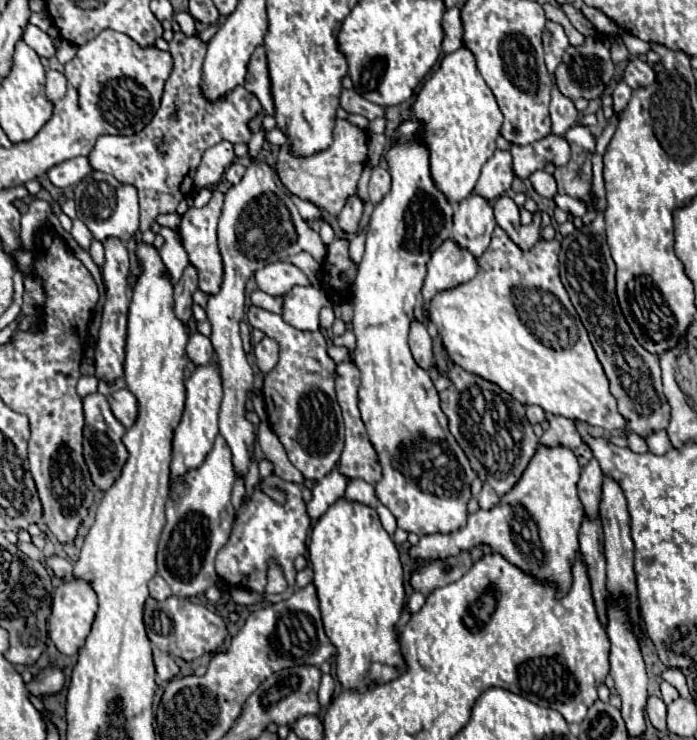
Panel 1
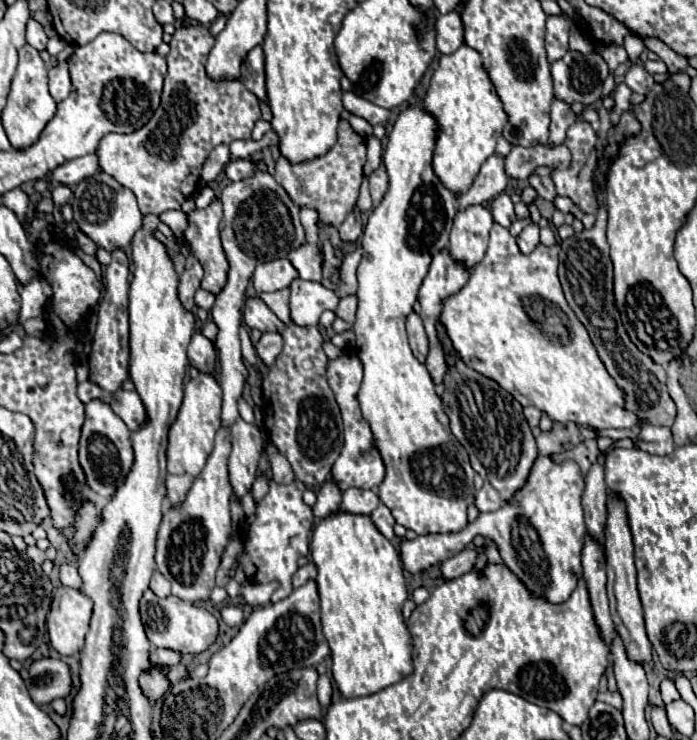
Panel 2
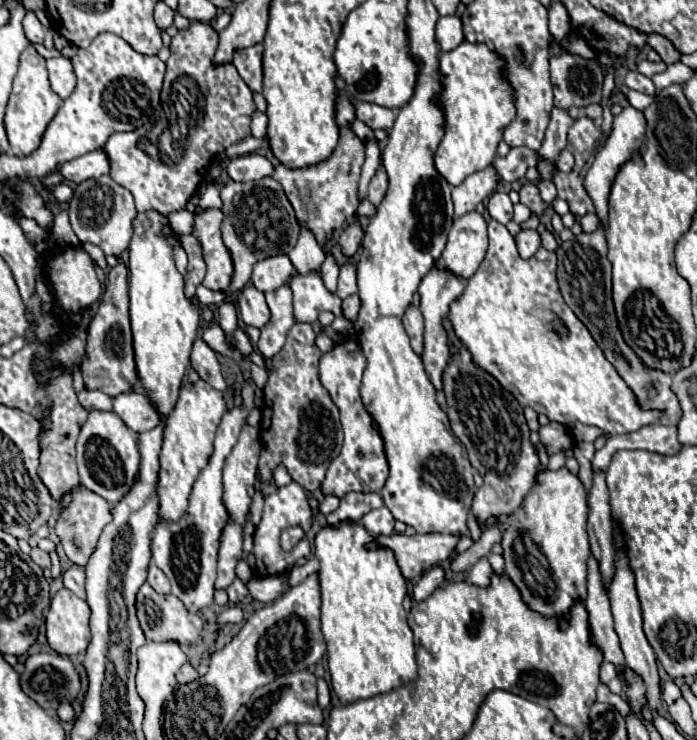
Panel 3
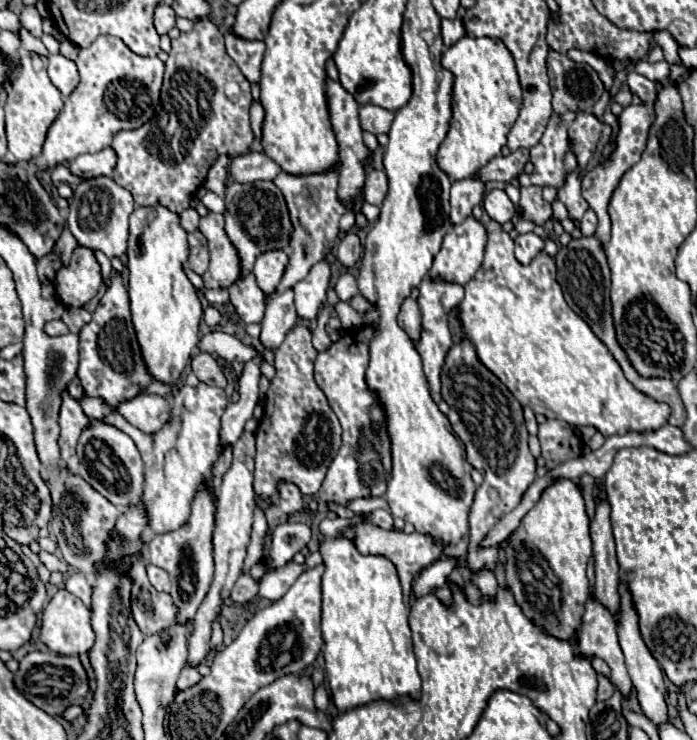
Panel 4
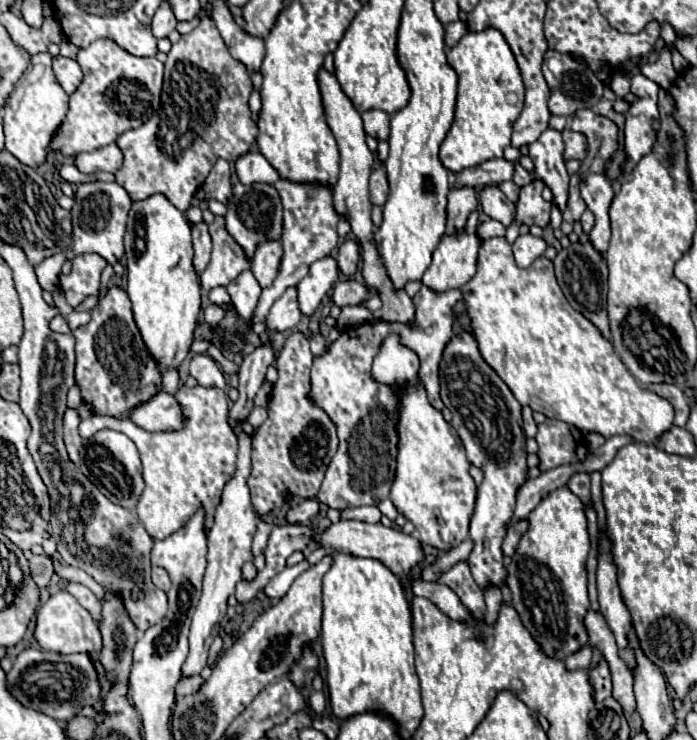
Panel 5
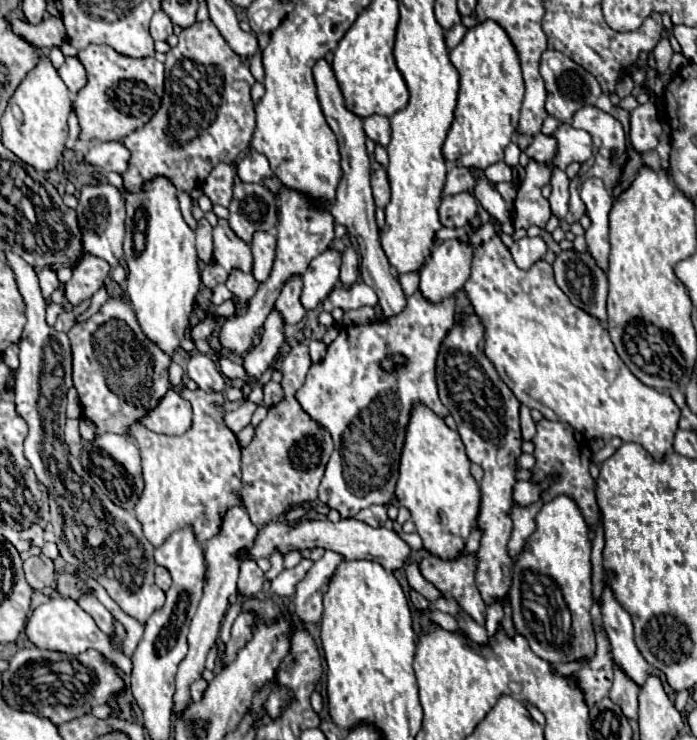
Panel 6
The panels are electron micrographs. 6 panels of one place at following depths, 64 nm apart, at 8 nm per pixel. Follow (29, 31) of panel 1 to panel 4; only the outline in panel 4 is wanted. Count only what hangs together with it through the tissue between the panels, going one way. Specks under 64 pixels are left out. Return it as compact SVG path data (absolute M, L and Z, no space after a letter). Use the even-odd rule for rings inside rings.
M24 6L22 8L22 14L20 14L20 20L24 24L26 30L30 30L34 36L42 36L42 18L36 10L36 6Z

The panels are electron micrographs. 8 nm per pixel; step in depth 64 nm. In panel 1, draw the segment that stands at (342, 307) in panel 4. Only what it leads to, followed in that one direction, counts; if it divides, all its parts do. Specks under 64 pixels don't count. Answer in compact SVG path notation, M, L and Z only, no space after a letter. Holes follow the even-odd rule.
M294 286L284 296L282 318L298 330L318 330L318 314L324 306L332 306L324 286Z

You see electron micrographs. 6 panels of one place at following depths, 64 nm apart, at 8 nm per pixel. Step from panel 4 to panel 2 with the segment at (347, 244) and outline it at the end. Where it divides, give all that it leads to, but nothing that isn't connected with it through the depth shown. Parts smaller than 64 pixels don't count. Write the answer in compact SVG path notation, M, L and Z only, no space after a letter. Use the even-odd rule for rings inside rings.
M354 208L354 212L344 220L344 224L338 228L340 238L344 242L358 242L362 236L362 220L360 220L360 210Z

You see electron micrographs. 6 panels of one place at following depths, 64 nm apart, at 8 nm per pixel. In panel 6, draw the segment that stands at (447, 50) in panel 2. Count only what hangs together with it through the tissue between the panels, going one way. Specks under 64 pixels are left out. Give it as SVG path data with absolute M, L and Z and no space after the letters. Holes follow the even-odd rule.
M456 24L454 28L450 28L450 30L446 32L446 46L448 46L448 48L458 46L464 34L466 34L466 26L464 26L464 24Z

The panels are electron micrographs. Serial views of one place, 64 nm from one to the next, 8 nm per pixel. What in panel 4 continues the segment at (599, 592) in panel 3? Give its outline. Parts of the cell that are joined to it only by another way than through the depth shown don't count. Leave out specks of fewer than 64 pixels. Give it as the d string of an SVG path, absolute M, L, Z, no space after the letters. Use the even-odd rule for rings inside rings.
M594 598L586 604L586 614L580 630L578 646L574 648L574 654L578 656L600 656L610 666L610 678L612 684L618 688L618 692L628 698L632 692L632 682L624 664L624 654L618 644L616 624L612 616L608 616L608 610Z

